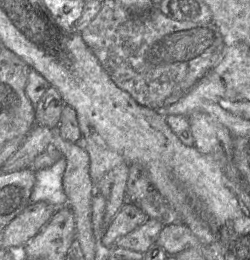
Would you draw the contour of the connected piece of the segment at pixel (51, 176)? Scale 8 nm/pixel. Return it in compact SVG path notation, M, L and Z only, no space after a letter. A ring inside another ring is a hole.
M61 158L48 168L35 172L35 184L29 199L29 204L45 202L53 208L67 206L67 196L63 189L63 174L66 161Z

